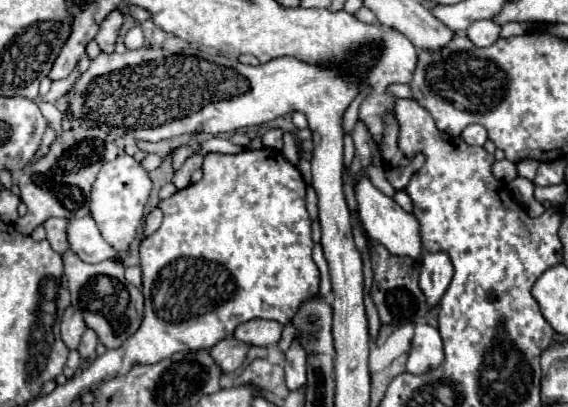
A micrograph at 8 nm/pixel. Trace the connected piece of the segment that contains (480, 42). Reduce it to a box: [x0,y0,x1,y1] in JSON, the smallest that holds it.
[466,19,500,47]

